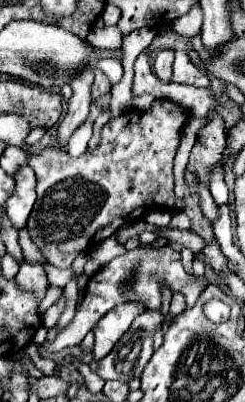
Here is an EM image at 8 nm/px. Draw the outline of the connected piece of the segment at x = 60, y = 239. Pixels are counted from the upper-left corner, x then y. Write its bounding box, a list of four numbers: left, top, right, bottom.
[28,99,188,269]

